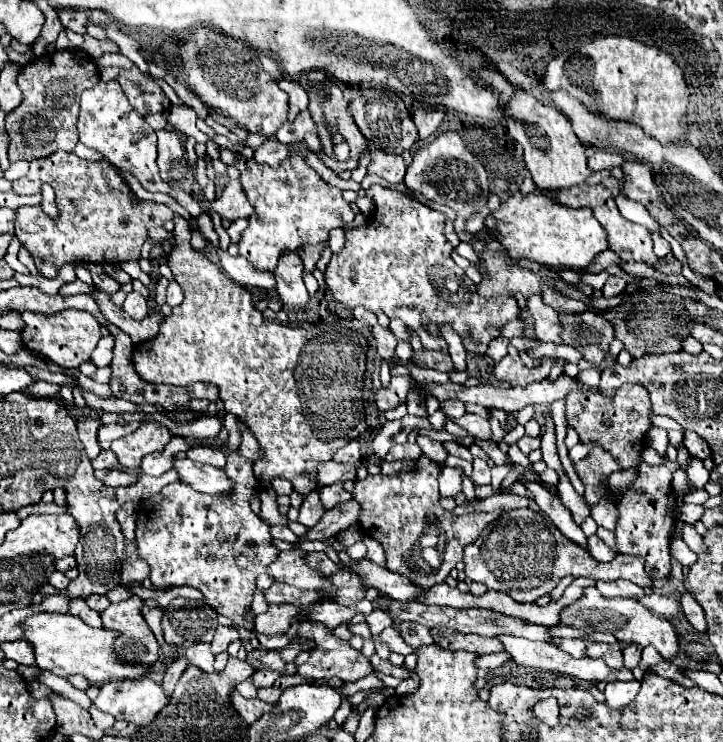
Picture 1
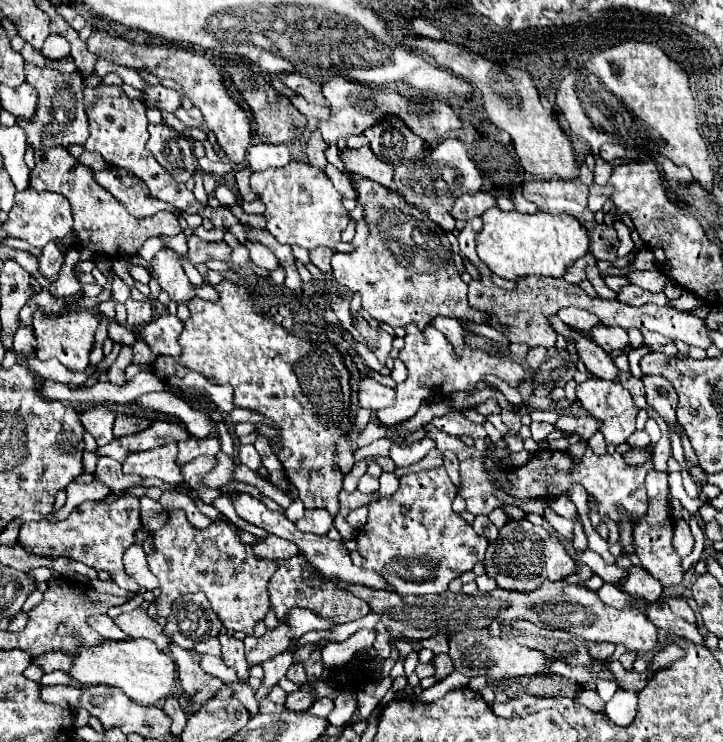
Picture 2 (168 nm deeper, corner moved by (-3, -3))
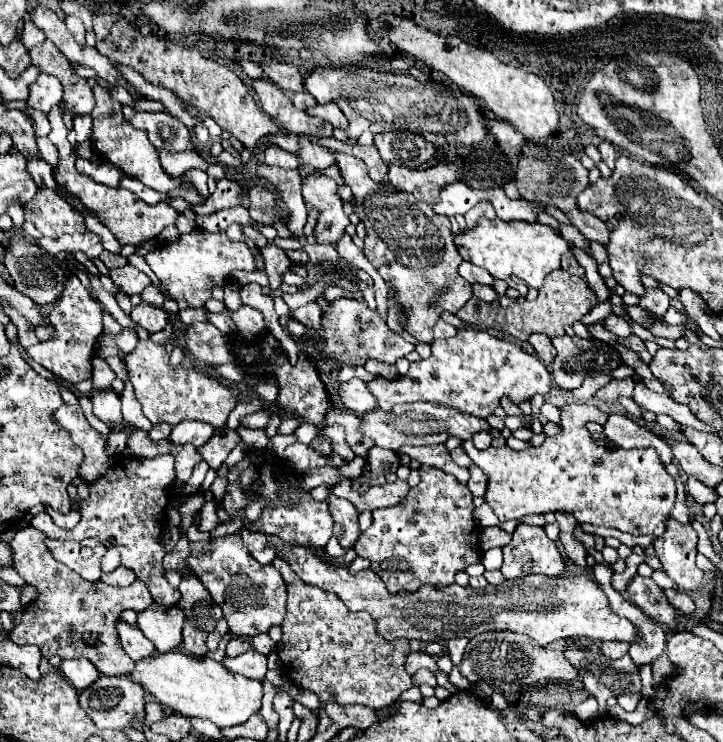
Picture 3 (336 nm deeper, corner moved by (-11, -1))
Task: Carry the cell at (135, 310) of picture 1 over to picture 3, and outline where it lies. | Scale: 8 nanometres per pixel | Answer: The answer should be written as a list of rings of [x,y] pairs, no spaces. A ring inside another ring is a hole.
[[[140,304],[136,308],[132,308],[130,318],[140,324],[144,330],[148,330],[150,334],[164,330],[164,326],[168,324],[168,314],[162,308],[150,306],[150,304]]]

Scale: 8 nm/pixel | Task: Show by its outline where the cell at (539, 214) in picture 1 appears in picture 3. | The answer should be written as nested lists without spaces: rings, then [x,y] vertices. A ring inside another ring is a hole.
[[[480,218],[474,228],[462,230],[462,234],[454,238],[454,242],[466,262],[486,268],[498,280],[508,282],[512,276],[518,276],[536,290],[542,286],[542,280],[550,272],[560,268],[562,254],[570,250],[570,244],[562,236],[558,236],[550,226],[528,226],[528,222],[504,222],[500,218]]]

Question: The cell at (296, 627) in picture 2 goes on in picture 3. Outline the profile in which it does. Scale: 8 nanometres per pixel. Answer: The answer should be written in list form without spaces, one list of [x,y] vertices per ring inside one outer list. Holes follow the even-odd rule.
[[[250,648],[248,652],[236,656],[236,658],[224,658],[222,666],[232,672],[232,674],[242,674],[246,678],[254,678],[254,680],[262,680],[266,676],[266,656],[254,652],[254,648]]]

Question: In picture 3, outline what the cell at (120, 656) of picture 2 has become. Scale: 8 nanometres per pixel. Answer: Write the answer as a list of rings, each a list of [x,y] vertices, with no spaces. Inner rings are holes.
[[[166,652],[148,658],[148,662],[136,662],[136,670],[130,674],[132,680],[140,682],[164,708],[176,710],[182,716],[208,718],[218,726],[240,726],[250,716],[260,714],[262,708],[262,682],[250,680],[240,674],[228,674],[220,662],[210,658],[192,658],[182,652]]]

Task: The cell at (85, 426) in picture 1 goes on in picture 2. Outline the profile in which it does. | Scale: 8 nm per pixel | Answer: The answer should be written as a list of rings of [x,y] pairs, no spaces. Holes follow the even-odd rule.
[[[106,404],[94,406],[88,412],[80,414],[82,426],[86,428],[86,432],[90,432],[96,438],[98,446],[106,446],[114,438],[114,434],[112,434],[114,418],[116,418],[114,412]]]

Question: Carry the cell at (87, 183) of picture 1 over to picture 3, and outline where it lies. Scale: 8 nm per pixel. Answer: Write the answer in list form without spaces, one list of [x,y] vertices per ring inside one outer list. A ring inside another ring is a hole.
[[[52,106],[52,110],[48,112],[48,120],[50,120],[50,126],[52,126],[52,132],[48,134],[50,142],[58,148],[60,152],[60,164],[54,168],[54,174],[56,178],[60,178],[60,182],[64,182],[64,186],[74,192],[104,224],[106,228],[118,238],[120,244],[134,244],[134,246],[140,246],[142,242],[146,240],[152,240],[156,238],[166,226],[174,224],[176,218],[178,218],[178,212],[168,204],[168,202],[158,202],[158,204],[146,204],[142,202],[136,194],[124,190],[124,188],[110,188],[110,186],[104,186],[104,184],[98,184],[94,182],[90,176],[84,176],[84,174],[78,174],[78,170],[74,168],[74,162],[78,158],[76,152],[72,152],[72,144],[66,140],[68,136],[68,128],[64,126],[62,122],[62,114],[60,114],[60,106]]]

